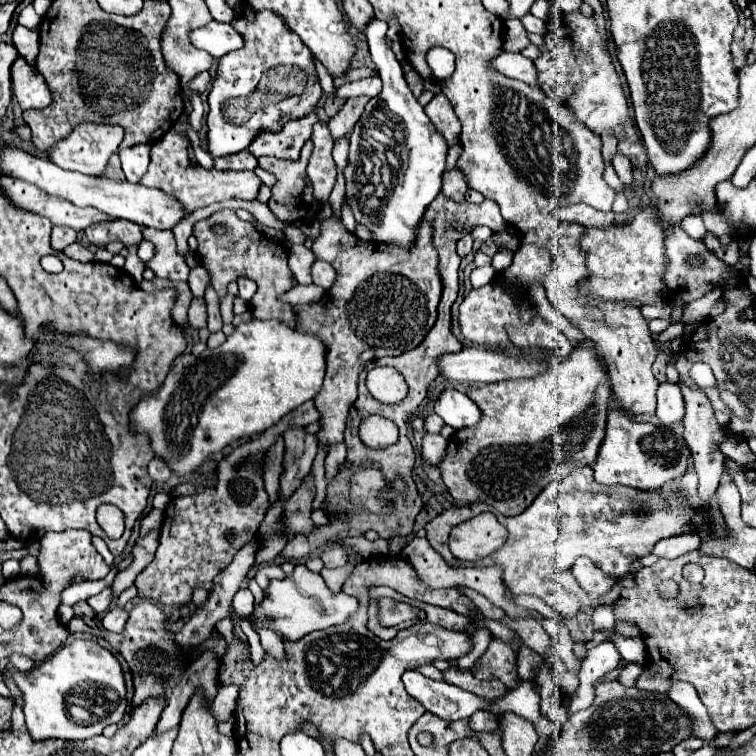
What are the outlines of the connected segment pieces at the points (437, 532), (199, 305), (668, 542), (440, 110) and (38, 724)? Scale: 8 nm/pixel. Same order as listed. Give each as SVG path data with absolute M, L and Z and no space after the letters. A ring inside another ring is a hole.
M473 504L473 506L467 506L467 508L451 508L451 510L445 510L443 514L439 514L435 520L431 520L425 528L427 528L427 540L429 544L433 546L433 550L437 550L449 564L453 566L465 566L465 562L461 560L455 560L455 556L451 554L449 550L449 544L447 544L447 538L449 538L449 532L453 526L461 524L461 522L467 522L469 518L475 518L477 514L481 512L489 512L491 506L487 504Z
M193 298L191 306L189 306L189 328L195 328L195 330L201 330L207 326L207 308L205 308L205 302L203 298Z
M683 534L679 538L665 538L653 546L653 554L659 558L677 558L689 550L699 548L699 534Z
M437 94L431 100L431 122L437 128L437 132L443 134L447 148L451 148L453 144L459 142L459 132L461 132L461 122L459 118L455 118L455 112L451 110L451 104L447 102L447 98L443 98L443 94Z
M75 638L31 670L21 672L15 668L3 668L1 674L5 680L13 680L19 688L23 698L25 722L33 738L91 738L101 734L105 726L123 720L127 708L121 666L117 658L107 648L99 646L95 640ZM69 704L87 708L91 712L91 722L73 722L67 712Z

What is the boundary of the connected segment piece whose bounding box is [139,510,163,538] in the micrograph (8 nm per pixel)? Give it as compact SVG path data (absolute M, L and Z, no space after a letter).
M151 510L147 516L142 518L143 520L140 520L140 538L145 536L145 532L147 532L147 530L151 530L151 528L157 528L157 526L161 524L161 520L163 520L163 512L161 512L161 510Z

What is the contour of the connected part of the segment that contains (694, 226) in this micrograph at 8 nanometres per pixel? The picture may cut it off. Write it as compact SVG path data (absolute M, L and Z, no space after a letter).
M687 216L681 222L681 228L693 238L693 240L703 240L705 238L705 230L703 230L703 220L699 216Z

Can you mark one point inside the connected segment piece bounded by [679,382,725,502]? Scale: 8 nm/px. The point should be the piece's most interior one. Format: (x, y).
(702, 432)

